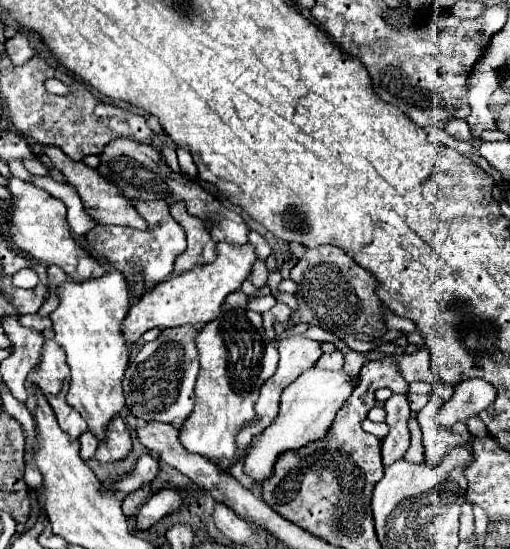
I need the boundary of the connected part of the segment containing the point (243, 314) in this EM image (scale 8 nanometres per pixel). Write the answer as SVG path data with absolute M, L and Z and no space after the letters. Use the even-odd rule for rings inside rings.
M237 290L227 296L221 316L203 326L197 336L201 370L195 384L195 408L179 428L179 440L187 452L197 452L209 462L233 462L237 456L237 434L255 420L259 388L273 376L279 352L265 336L261 314L245 306L247 296Z

